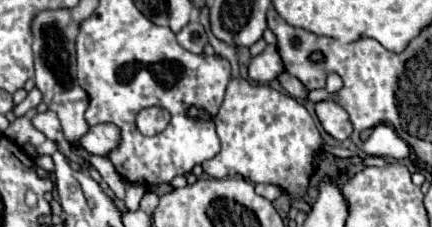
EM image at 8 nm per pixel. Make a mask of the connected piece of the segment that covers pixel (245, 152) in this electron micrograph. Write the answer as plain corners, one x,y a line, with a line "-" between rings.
231,78
225,100
219,108
219,114
215,116
215,126
221,140
221,152
203,162
205,174
211,178
241,174
253,184
277,184
295,196
293,204
297,208
309,210
309,206
301,202
301,196
311,174
313,150
317,150
323,140
303,104
273,90
271,86
261,86
245,78

